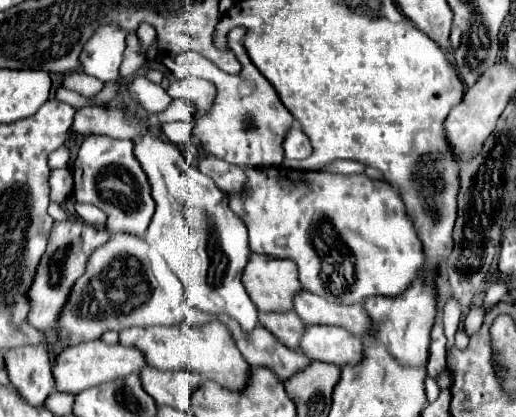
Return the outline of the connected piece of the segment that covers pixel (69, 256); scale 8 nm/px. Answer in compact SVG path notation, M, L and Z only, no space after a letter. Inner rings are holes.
M77 220L75 224L71 222L61 222L57 226L53 226L51 236L49 236L49 244L45 250L45 256L37 268L37 276L29 288L29 302L31 302L31 312L29 312L29 322L33 326L37 326L39 330L47 330L47 332L59 332L57 328L57 320L59 314L63 310L63 302L67 302L69 294L71 294L71 286L75 284L75 280L83 274L85 266L87 266L87 258L109 240L109 232L105 228L99 226L91 226L85 224L81 220Z

